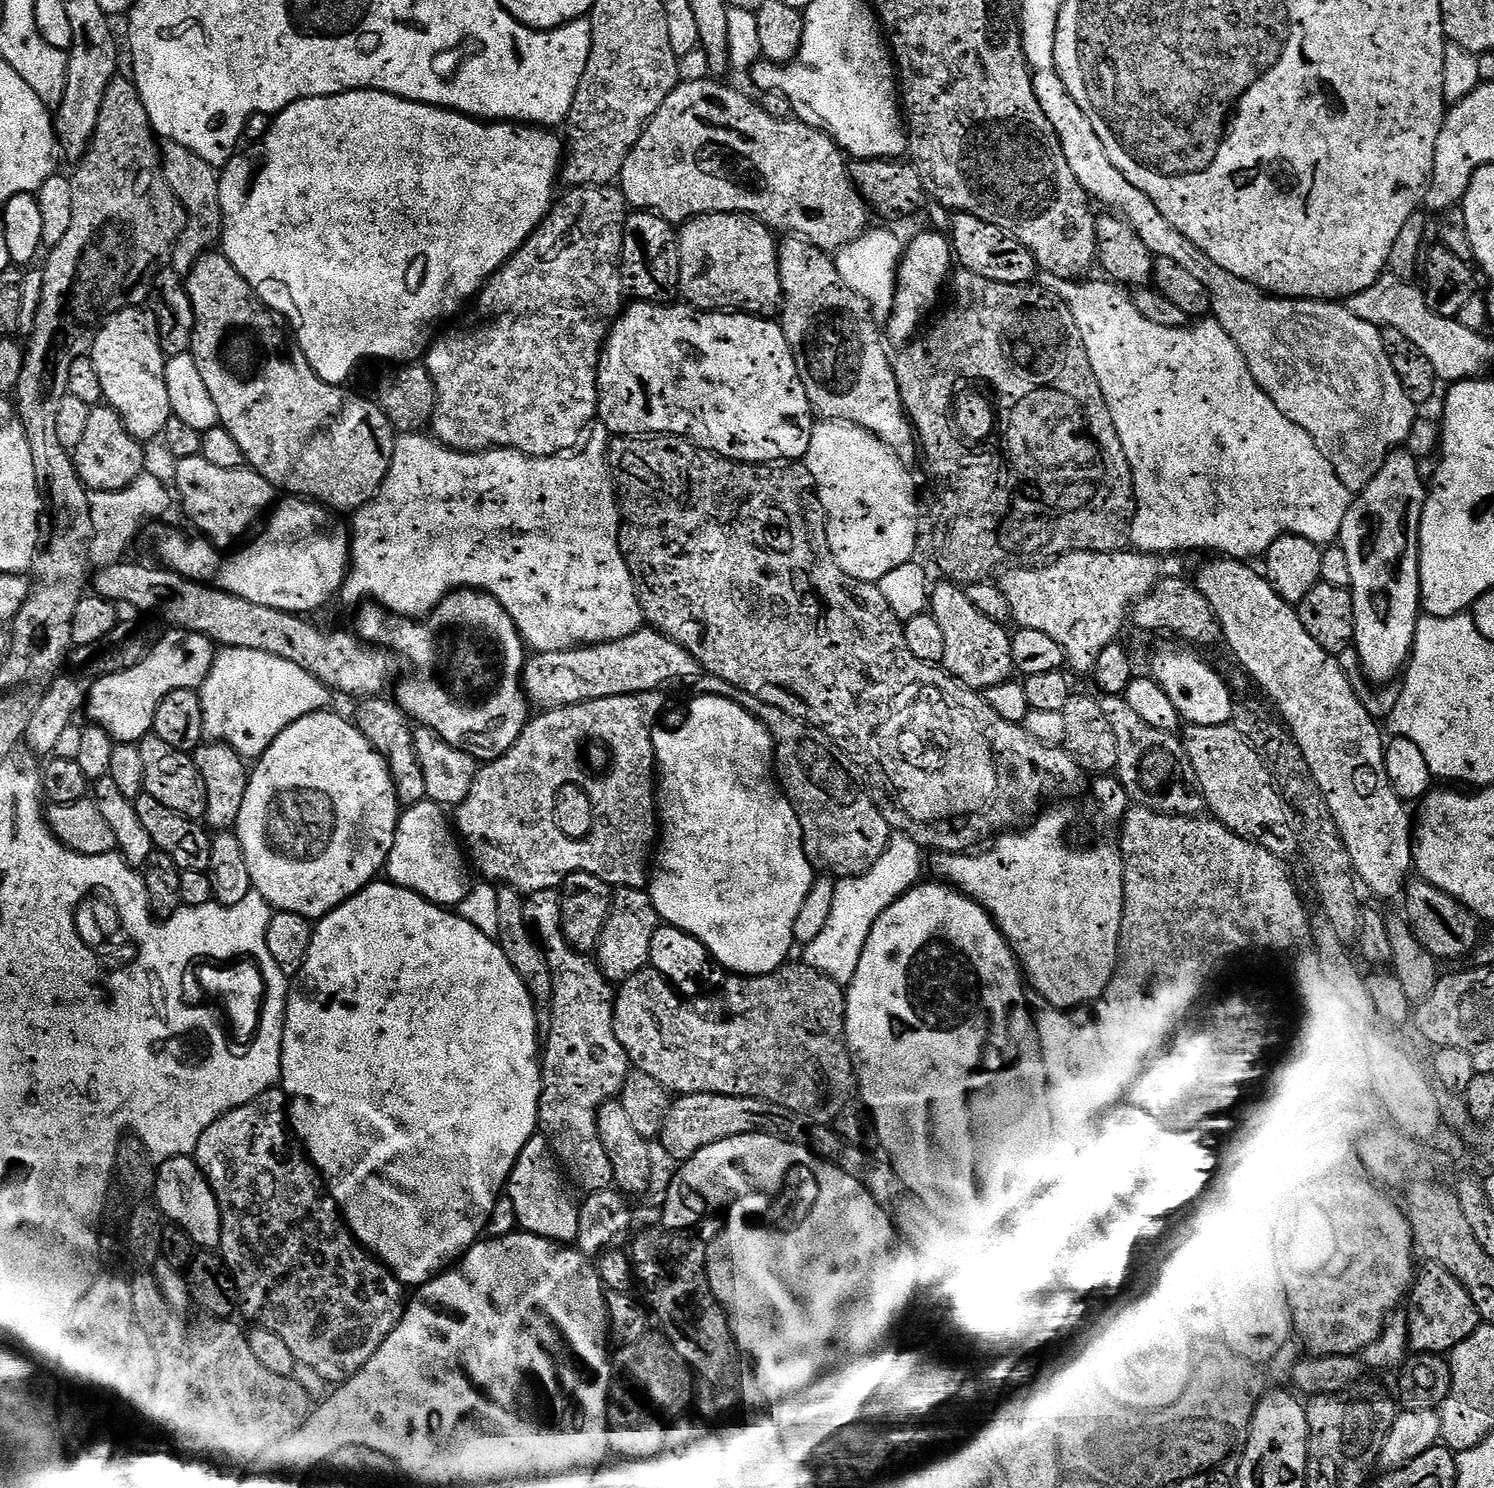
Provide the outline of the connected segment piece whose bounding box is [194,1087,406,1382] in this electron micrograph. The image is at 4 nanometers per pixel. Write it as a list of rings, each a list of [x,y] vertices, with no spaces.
[[[279,1087],[269,1088],[260,1096],[255,1096],[250,1102],[232,1108],[224,1116],[218,1117],[202,1134],[202,1138],[198,1138],[194,1159],[197,1166],[203,1170],[205,1178],[208,1179],[208,1185],[212,1188],[212,1193],[215,1194],[220,1207],[220,1246],[218,1251],[224,1257],[232,1272],[232,1277],[236,1280],[238,1300],[244,1303],[245,1314],[250,1319],[256,1320],[252,1322],[255,1322],[259,1327],[270,1328],[278,1333],[282,1342],[286,1342],[286,1346],[290,1346],[293,1357],[299,1363],[301,1360],[302,1363],[309,1364],[314,1371],[329,1376],[330,1379],[336,1380],[335,1382],[343,1382],[348,1377],[353,1376],[375,1354],[376,1347],[391,1334],[392,1327],[400,1320],[406,1307],[406,1295],[404,1296],[406,1288],[385,1264],[381,1264],[367,1248],[363,1248],[356,1241],[356,1237],[348,1231],[348,1225],[344,1223],[339,1206],[328,1193],[324,1177],[312,1165],[307,1152],[294,1139],[283,1091]]]

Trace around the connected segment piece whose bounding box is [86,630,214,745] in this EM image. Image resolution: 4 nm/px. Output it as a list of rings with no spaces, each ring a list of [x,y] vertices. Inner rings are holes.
[[[168,630],[168,633],[149,647],[133,668],[121,672],[100,674],[86,692],[88,720],[105,728],[117,744],[133,744],[144,739],[150,732],[150,718],[158,710],[162,698],[170,690],[186,690],[204,687],[212,669],[214,645],[207,636]]]

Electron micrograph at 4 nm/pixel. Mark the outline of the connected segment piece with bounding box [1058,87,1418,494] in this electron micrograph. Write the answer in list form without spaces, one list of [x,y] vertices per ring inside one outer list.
[[[1061,87],[1060,95],[1060,120],[1058,116],[1058,131],[1060,133],[1060,145],[1062,154],[1066,154],[1066,162],[1070,162],[1070,170],[1074,170],[1074,178],[1088,193],[1093,201],[1105,204],[1105,209],[1115,210],[1125,220],[1138,230],[1138,238],[1146,242],[1153,256],[1171,258],[1178,262],[1182,270],[1194,274],[1202,286],[1206,286],[1206,294],[1210,298],[1211,315],[1234,338],[1238,350],[1242,350],[1242,358],[1246,358],[1246,366],[1250,366],[1250,374],[1254,374],[1254,382],[1262,386],[1262,390],[1326,454],[1326,462],[1334,466],[1334,474],[1353,494],[1361,492],[1368,483],[1378,474],[1378,470],[1386,462],[1386,458],[1393,450],[1407,445],[1410,426],[1418,419],[1418,405],[1406,396],[1406,390],[1402,388],[1402,382],[1394,372],[1390,358],[1387,357],[1384,343],[1380,337],[1381,329],[1370,322],[1362,322],[1343,303],[1329,302],[1327,300],[1285,300],[1283,296],[1269,296],[1250,282],[1230,274],[1230,270],[1222,270],[1214,258],[1206,258],[1182,230],[1174,230],[1166,218],[1162,218],[1162,210],[1138,186],[1134,186],[1118,166],[1110,162],[1106,154],[1106,146],[1098,142],[1098,134],[1094,134],[1094,126],[1090,126],[1090,118],[1082,114],[1082,106],[1070,98],[1070,90]]]

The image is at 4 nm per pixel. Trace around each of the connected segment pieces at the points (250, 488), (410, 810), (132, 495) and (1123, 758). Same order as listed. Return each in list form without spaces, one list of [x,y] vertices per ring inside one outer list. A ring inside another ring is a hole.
[[[204,455],[176,460],[176,488],[184,503],[184,512],[196,523],[197,533],[211,540],[217,549],[231,549],[235,540],[240,540],[260,520],[260,515],[273,507],[274,489],[262,474],[247,466],[234,470],[222,470],[210,466]]]
[[[427,798],[417,804],[409,804],[401,811],[394,834],[394,846],[388,855],[386,876],[388,872],[387,879],[391,883],[417,892],[423,900],[432,904],[459,906],[470,887],[469,865],[461,841],[450,823],[449,813],[447,816],[444,812],[447,811],[441,805]]]
[[[145,474],[120,492],[98,492],[91,497],[92,502],[92,550],[90,560],[93,565],[115,564],[125,559],[124,551],[128,543],[140,532],[140,523],[151,516],[160,516],[168,508],[168,488],[156,476]]]
[[[1101,695],[1099,701],[1102,714],[1106,714],[1106,722],[1110,722],[1110,730],[1114,730],[1114,738],[1118,742],[1118,762],[1114,772],[1120,785],[1128,792],[1129,801],[1133,805],[1173,816],[1201,815],[1206,808],[1204,796],[1196,784],[1194,767],[1181,737],[1175,732],[1158,730],[1142,722],[1123,696]]]

